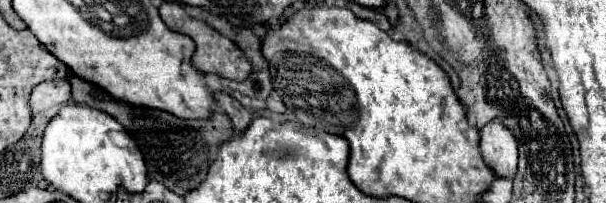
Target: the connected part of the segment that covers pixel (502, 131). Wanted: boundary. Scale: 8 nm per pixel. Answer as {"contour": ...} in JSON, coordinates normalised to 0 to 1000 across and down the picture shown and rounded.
{"contour":[[[810,601],[794,640],[794,759],[800,808],[823,877],[850,877],[853,847],[853,690],[823,601]]]}

